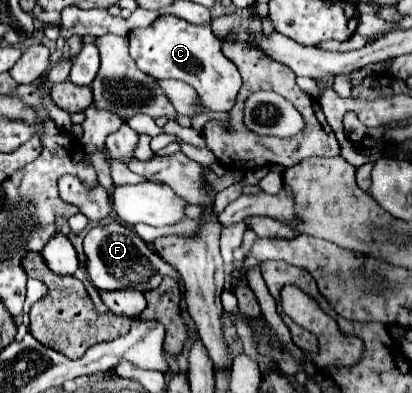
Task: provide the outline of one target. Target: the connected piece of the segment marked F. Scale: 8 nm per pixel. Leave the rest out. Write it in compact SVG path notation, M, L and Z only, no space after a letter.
M108 223L98 225L88 231L84 237L84 253L86 253L86 271L100 291L118 291L118 289L134 289L134 291L150 291L160 285L160 281L172 273L172 267L158 257L148 243L144 243L130 225L124 223Z

